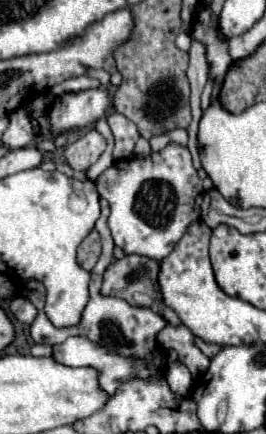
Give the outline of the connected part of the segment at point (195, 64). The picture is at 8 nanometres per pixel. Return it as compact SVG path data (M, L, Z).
M192 40L192 48L190 48L188 82L190 82L190 88L192 88L192 96L190 96L192 124L188 128L188 134L190 134L188 150L192 154L194 166L198 170L200 168L200 158L198 158L198 146L196 146L196 132L198 132L198 120L202 116L202 110L200 110L200 94L202 94L206 82L208 82L208 60L206 60L206 46L202 42L196 42L196 40Z

